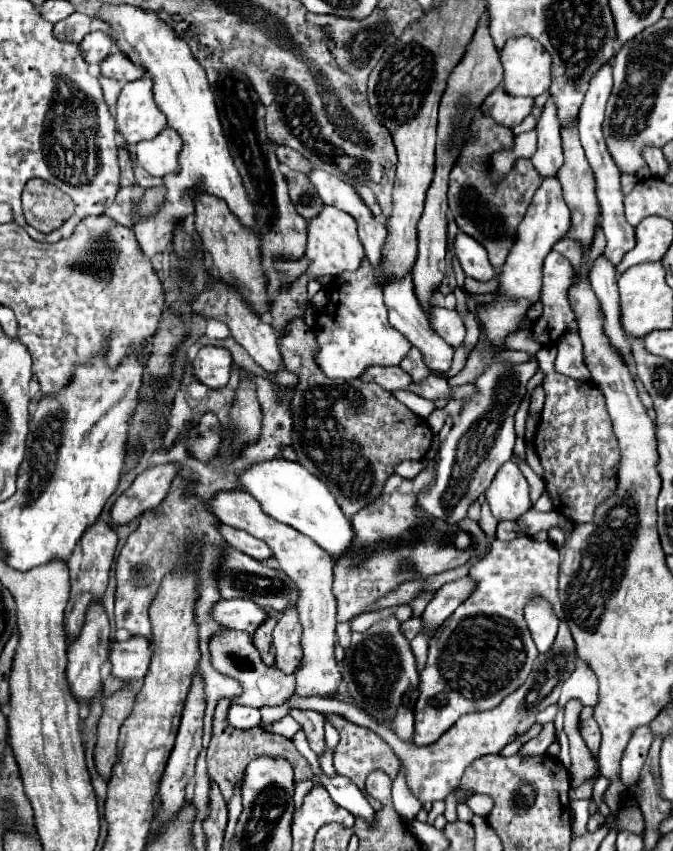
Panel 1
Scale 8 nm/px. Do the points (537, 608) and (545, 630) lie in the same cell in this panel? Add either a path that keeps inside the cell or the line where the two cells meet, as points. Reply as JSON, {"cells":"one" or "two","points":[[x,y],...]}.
{"cells":"one","points":[[541,620]]}

